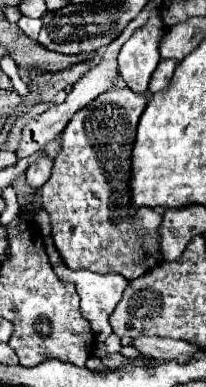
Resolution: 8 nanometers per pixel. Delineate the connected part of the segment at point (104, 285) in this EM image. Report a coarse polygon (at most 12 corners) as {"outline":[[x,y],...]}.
{"outline":[[72,271],[82,315],[96,342],[128,285],[118,273]]}

